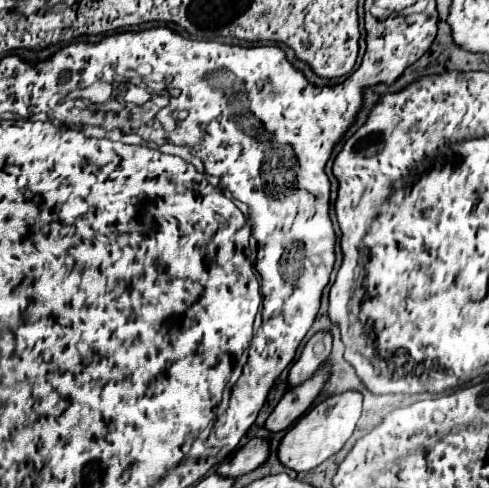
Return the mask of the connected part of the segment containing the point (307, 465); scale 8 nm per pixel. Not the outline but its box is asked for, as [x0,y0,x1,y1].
[278,392,362,472]

